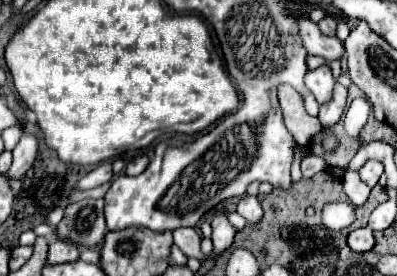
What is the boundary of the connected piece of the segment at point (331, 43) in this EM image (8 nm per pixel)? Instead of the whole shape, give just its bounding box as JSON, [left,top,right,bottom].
[296,16,344,62]

